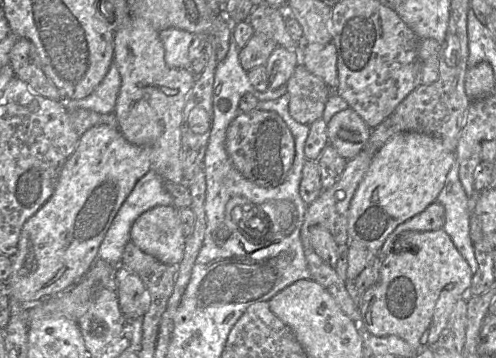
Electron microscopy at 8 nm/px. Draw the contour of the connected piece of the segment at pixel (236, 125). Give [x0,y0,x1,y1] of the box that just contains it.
[225,111,295,188]

